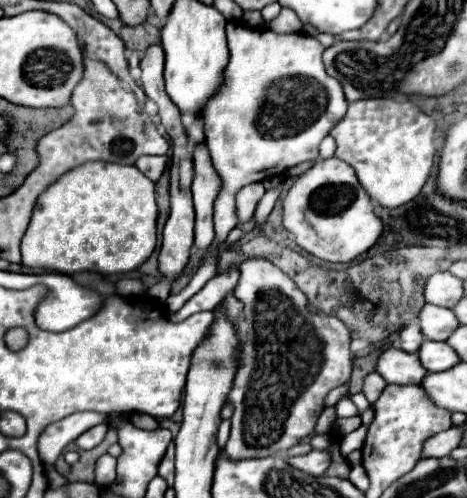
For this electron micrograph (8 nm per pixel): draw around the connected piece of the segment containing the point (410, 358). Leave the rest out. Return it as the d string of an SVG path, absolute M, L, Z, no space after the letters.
M386 349L376 363L376 371L388 383L396 383L396 385L410 385L410 383L418 385L428 375L418 355L406 353L402 349Z

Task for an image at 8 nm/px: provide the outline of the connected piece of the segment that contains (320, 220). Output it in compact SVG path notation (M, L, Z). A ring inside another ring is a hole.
M338 157L318 159L296 179L284 199L284 227L310 255L330 263L350 263L366 253L382 235L384 223L376 217L368 193L360 187L354 169Z

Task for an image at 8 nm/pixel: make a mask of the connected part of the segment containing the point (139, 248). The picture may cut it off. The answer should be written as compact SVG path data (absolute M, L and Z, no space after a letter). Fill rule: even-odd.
M92 161L86 163L84 167L78 167L70 173L66 173L64 177L60 177L56 183L52 183L52 187L48 191L44 191L44 195L40 195L34 213L32 213L32 221L30 227L26 231L26 235L22 237L22 265L26 267L40 267L40 269L52 269L64 275L74 275L74 273L98 273L98 275L116 275L116 273L130 273L134 269L138 269L156 249L156 217L158 217L158 209L156 209L156 193L154 193L154 183L142 175L134 165L116 165L116 163L100 163L100 161Z

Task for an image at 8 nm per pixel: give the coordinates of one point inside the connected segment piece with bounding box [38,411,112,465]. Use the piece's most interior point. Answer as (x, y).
(56, 436)

